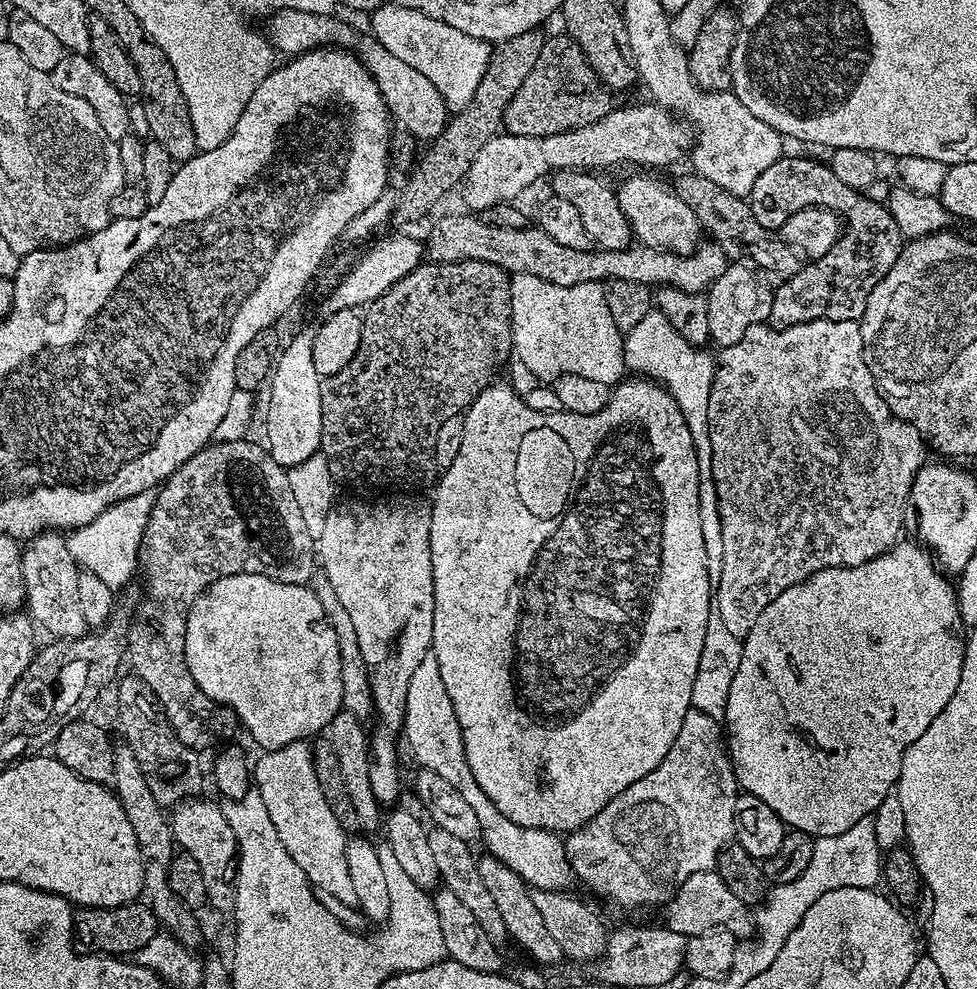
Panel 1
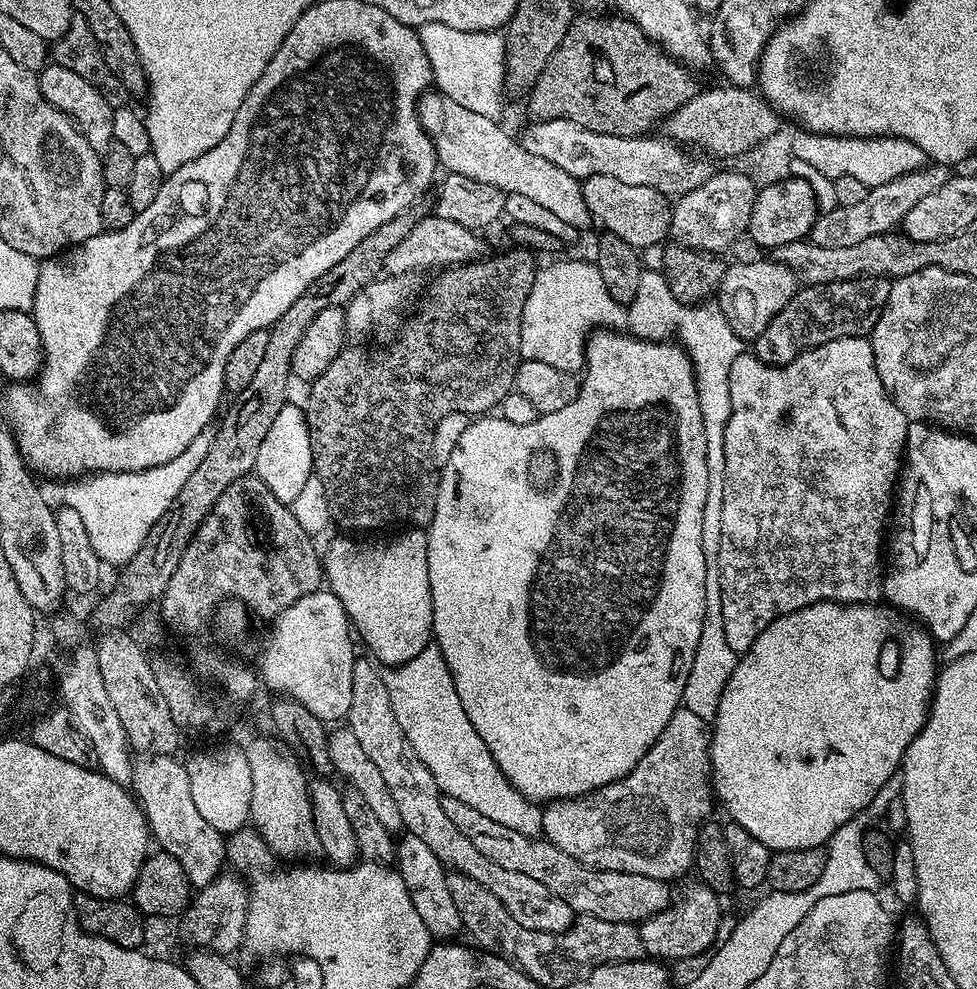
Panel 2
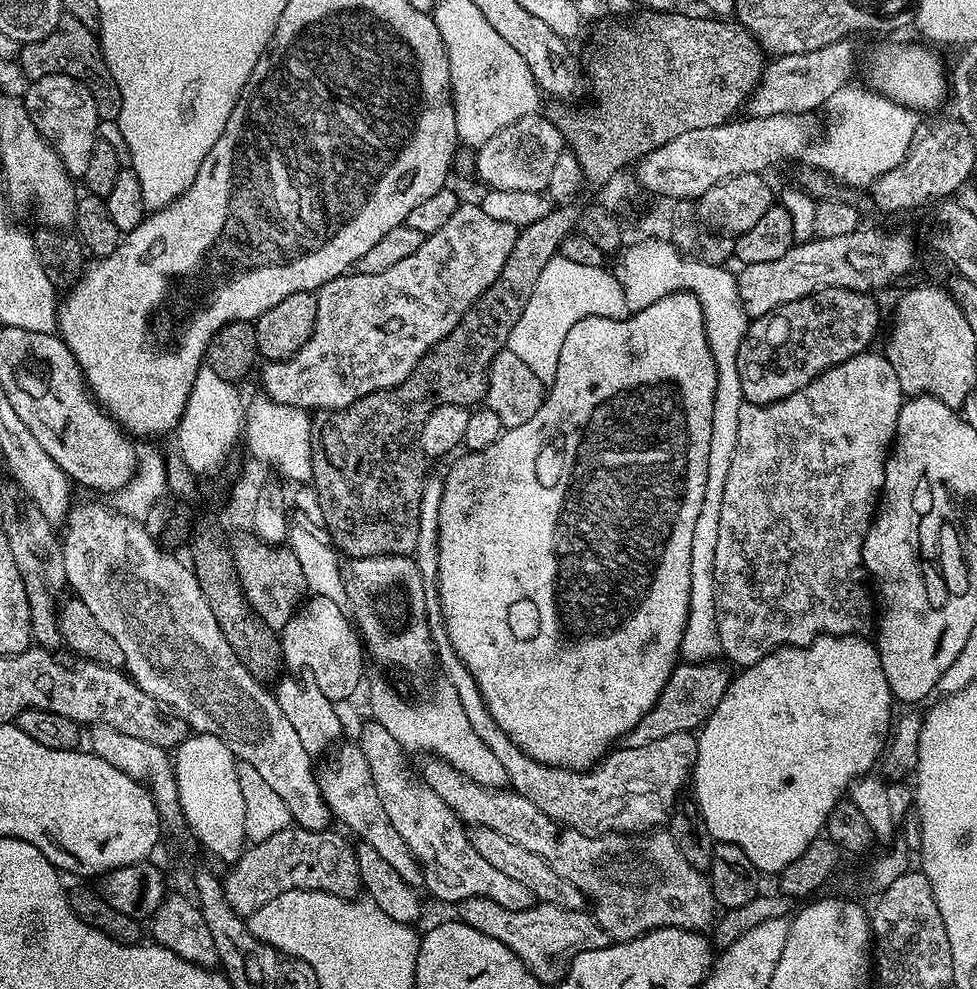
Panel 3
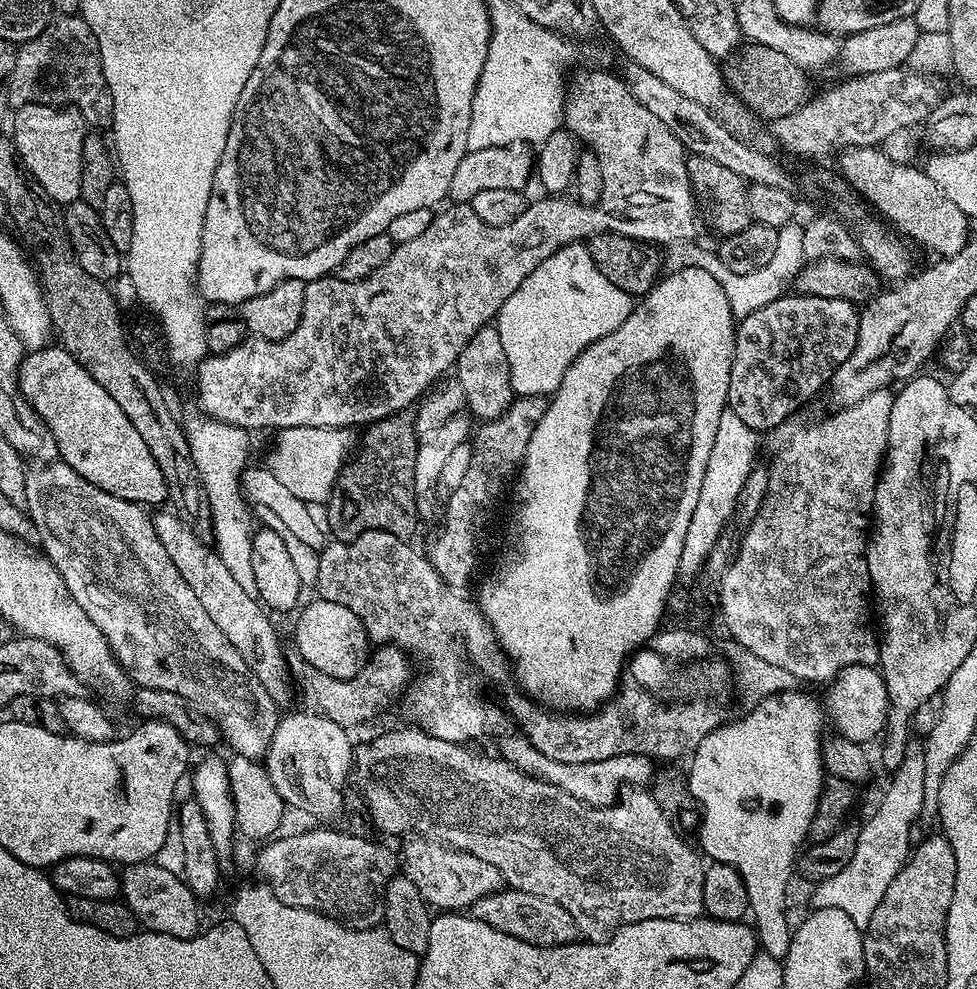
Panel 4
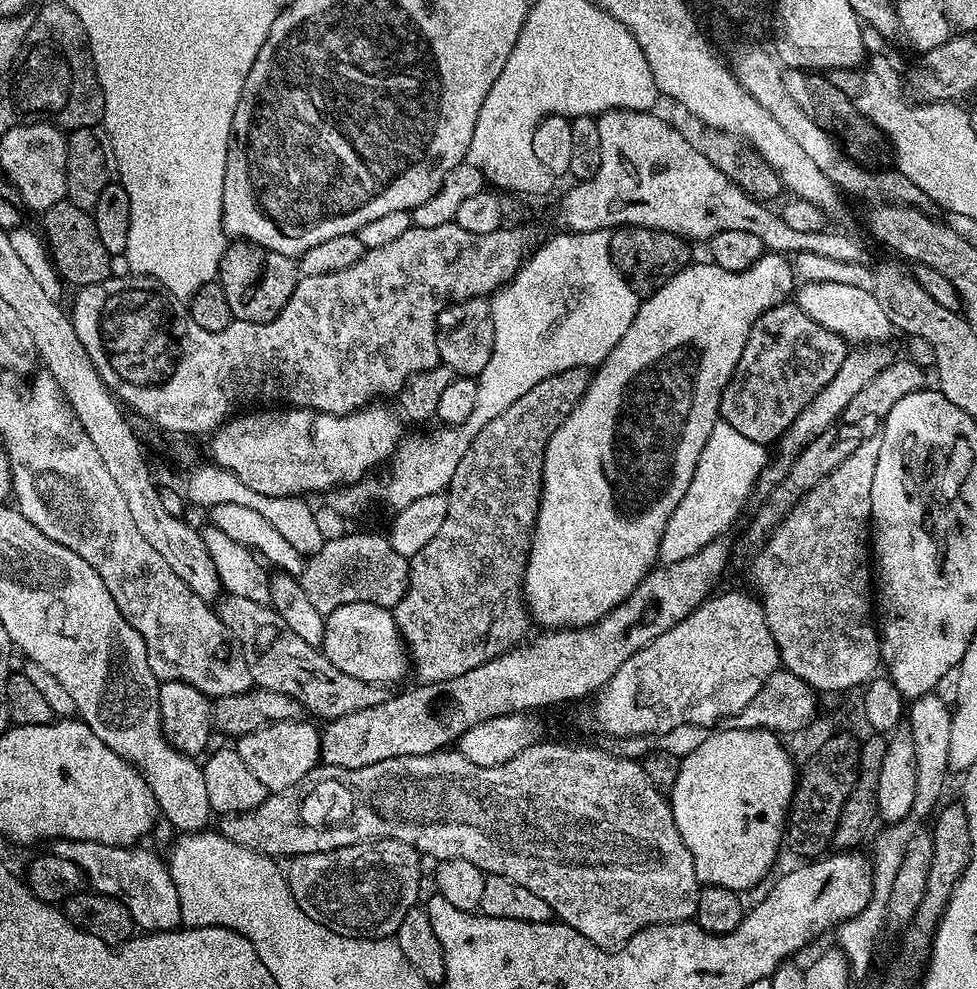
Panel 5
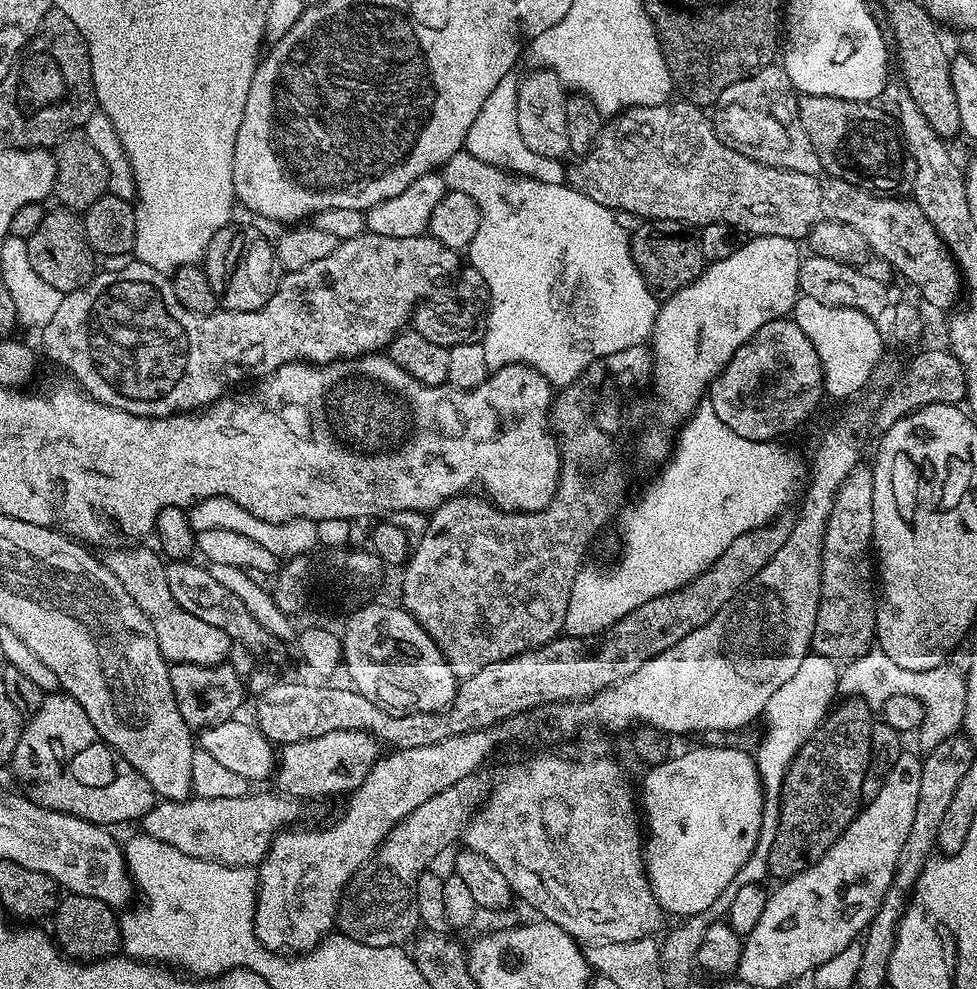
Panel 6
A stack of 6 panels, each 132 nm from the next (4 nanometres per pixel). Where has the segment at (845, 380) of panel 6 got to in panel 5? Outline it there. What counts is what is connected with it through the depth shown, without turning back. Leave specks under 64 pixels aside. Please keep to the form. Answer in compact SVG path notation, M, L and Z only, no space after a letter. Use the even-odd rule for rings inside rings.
M810 282L800 284L795 289L794 303L803 312L810 314L814 322L826 330L837 332L845 342L856 346L885 343L889 339L887 336L894 332L890 318L886 318L882 306L878 306L878 298L872 290L861 290L858 286L838 286L838 282Z

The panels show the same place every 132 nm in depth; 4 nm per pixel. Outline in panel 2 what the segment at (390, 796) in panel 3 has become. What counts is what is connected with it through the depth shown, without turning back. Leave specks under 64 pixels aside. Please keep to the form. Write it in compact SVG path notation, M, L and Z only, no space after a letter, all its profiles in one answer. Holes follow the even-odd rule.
M358 658L354 662L354 690L350 694L346 726L354 738L358 738L362 750L366 750L370 762L378 766L386 787L398 805L398 814L402 814L404 828L411 835L422 838L422 842L438 854L445 869L466 874L474 878L478 886L486 886L486 890L490 890L490 894L506 906L510 918L514 918L518 926L543 932L568 931L574 923L574 913L566 902L562 902L562 898L558 898L558 894L550 894L547 886L542 886L542 882L527 874L505 870L503 866L498 866L498 862L490 862L490 858L478 854L477 848L454 827L454 822L446 818L446 810L442 810L442 793L438 782L434 782L434 774L430 774L422 758L414 754L414 746L410 746L406 734L402 734L402 726L398 726L398 718L394 718L394 706L390 706L390 690L386 690L384 672L371 659L368 660Z

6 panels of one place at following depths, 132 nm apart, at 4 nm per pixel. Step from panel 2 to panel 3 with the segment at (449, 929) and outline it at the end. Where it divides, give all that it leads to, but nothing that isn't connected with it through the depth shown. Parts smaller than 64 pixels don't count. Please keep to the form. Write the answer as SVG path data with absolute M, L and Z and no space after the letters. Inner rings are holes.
M341 743L335 749L335 752L337 751L336 764L326 765L324 772L322 768L318 776L320 789L324 795L324 801L328 803L328 809L332 811L337 821L341 820L346 827L352 828L353 837L360 836L356 838L374 846L374 850L378 850L378 854L382 854L382 858L390 862L390 866L394 866L398 874L402 874L406 883L413 886L423 885L424 874L420 870L416 855L410 850L410 846L406 846L402 834L394 830L394 822L390 822L390 817L382 806L382 798L378 798L378 786L374 786L370 766L366 766L366 754L362 754L359 743L343 744Z

